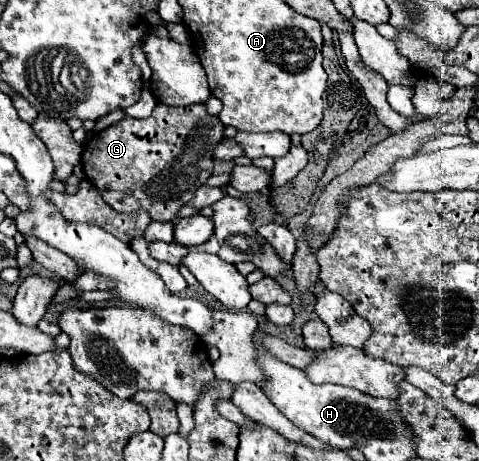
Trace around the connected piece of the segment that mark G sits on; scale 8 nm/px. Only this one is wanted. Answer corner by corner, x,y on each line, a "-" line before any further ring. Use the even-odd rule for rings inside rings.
156,104
154,112
140,120
140,118
124,118
110,128
94,134
82,152
82,168
86,178
98,188
104,202
110,204
120,214
130,212
148,212
152,220
170,222
176,218
178,210
194,196
194,190
202,184
202,178
212,174
212,158
210,150
224,138
222,136
224,124
206,112
204,104
194,104
186,108
172,108

